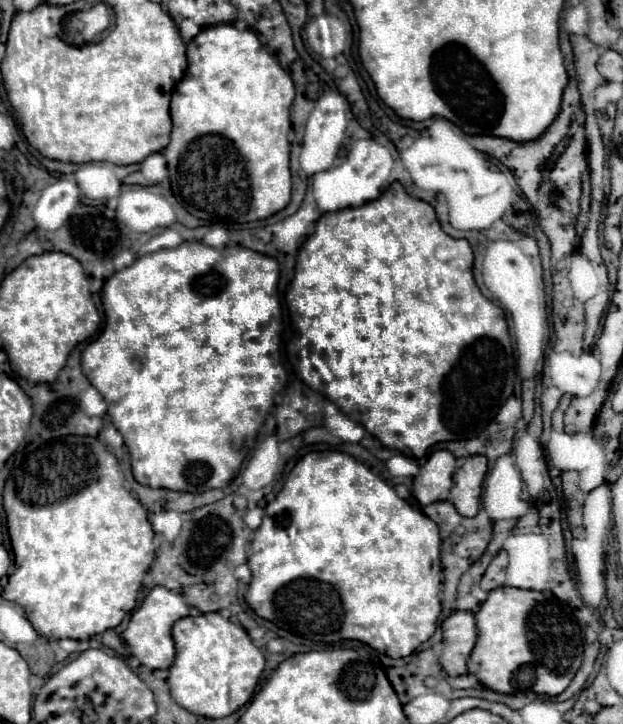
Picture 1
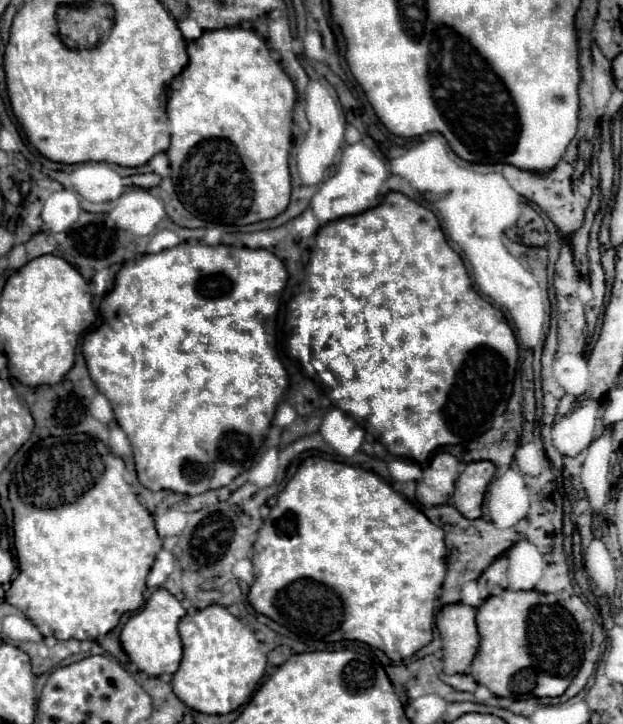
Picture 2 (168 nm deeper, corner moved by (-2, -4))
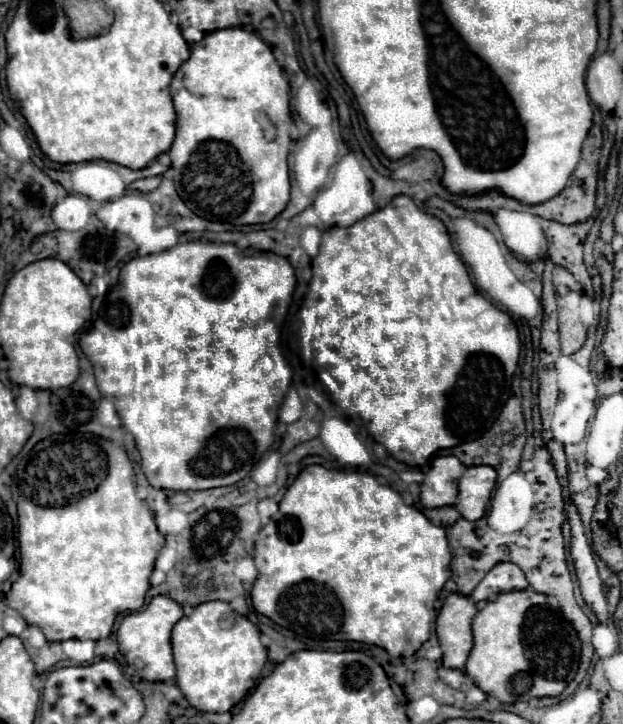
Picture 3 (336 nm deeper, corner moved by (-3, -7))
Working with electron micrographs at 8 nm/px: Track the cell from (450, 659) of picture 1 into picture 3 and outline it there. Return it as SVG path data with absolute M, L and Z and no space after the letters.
M450 594L444 600L442 610L436 618L436 634L442 648L442 662L446 668L464 670L466 658L472 650L472 618L476 604L462 594Z

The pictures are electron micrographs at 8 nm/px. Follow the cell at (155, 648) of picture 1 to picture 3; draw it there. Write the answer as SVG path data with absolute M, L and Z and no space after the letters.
M154 596L144 610L130 612L128 616L124 616L118 628L118 648L124 654L126 662L138 672L140 678L148 682L166 682L174 678L176 668L172 660L170 632L182 616L184 616L182 606L168 596Z

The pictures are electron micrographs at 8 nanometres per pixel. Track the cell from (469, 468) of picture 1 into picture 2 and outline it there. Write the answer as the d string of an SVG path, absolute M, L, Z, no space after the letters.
M491 461L467 463L465 471L459 475L453 495L453 505L467 519L481 517L481 503L485 497L487 483L495 475L495 465Z

